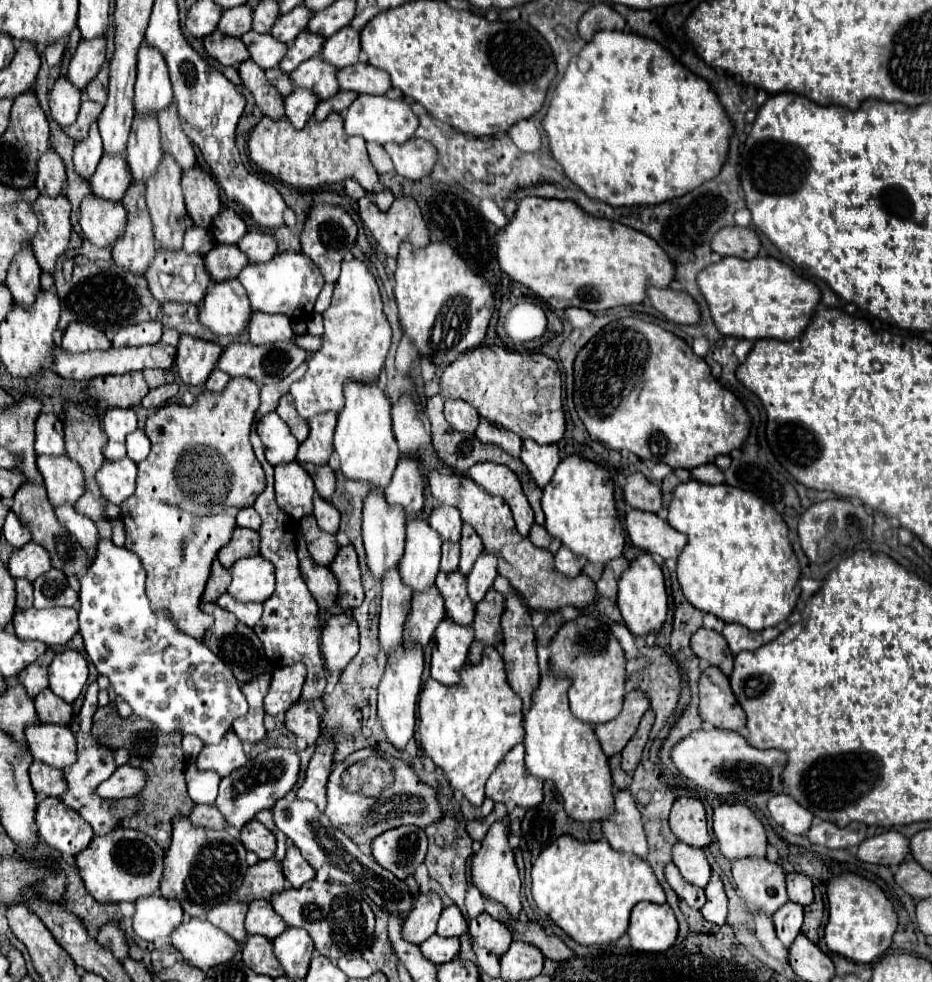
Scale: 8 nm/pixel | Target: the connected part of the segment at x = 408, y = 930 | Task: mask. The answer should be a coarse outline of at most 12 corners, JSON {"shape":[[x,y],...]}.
{"shape":[[435,891],[421,893],[405,919],[403,937],[423,943],[443,911]]}

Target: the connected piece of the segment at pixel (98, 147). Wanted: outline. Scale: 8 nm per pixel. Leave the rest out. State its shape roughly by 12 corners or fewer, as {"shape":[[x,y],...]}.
{"shape":[[97,121],[75,145],[75,171],[89,179],[103,155]]}

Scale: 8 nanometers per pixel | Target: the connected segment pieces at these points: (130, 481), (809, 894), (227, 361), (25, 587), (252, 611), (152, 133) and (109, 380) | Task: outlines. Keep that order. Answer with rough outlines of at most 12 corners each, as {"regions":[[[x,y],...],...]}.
{"regions":[[[129,457],[105,459],[97,473],[107,501],[133,493],[137,465]],[[803,873],[787,875],[787,895],[799,905],[813,903],[813,883]],[[231,343],[219,357],[229,377],[259,385],[291,375],[307,357],[295,343]],[[17,579],[17,609],[33,607],[33,585]],[[229,593],[217,599],[241,623],[253,627],[263,613],[261,603],[243,603]],[[135,113],[127,141],[133,181],[147,181],[161,153],[157,117]],[[141,371],[95,377],[89,401],[133,407],[149,393]]]}

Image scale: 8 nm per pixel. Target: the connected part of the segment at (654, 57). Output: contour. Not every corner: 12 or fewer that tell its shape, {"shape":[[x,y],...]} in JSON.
{"shape":[[597,33],[543,127],[589,197],[717,177],[733,123],[657,41]]}

